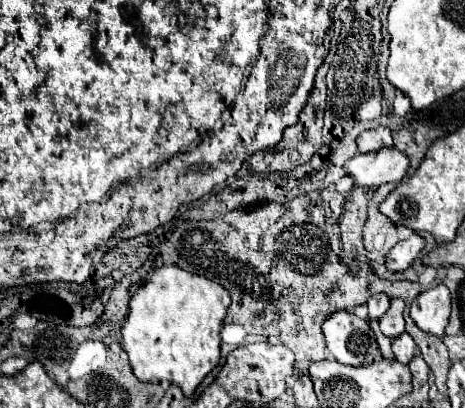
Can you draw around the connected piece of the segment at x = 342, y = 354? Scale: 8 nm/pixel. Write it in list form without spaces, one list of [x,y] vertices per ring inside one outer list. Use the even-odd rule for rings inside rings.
[[[350,311],[332,313],[322,325],[326,347],[342,365],[368,365],[378,355],[376,337],[366,319]]]

